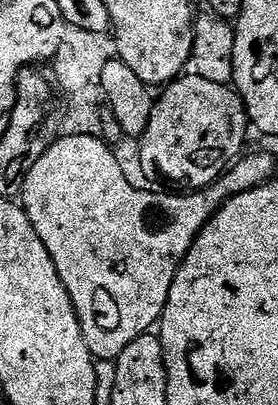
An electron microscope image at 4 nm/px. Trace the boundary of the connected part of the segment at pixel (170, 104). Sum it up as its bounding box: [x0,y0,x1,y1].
[140,73,247,191]

